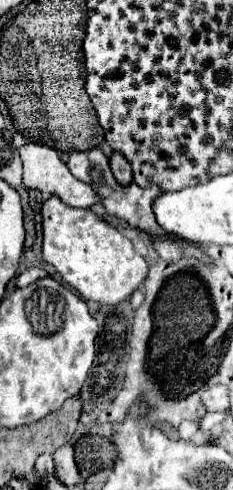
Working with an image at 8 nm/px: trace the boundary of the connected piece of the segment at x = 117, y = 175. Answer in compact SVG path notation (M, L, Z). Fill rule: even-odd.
M114 153L114 155L110 157L110 169L112 169L112 173L114 173L114 179L116 179L120 185L126 187L126 183L132 181L132 169L130 169L128 161L124 159L124 155Z

